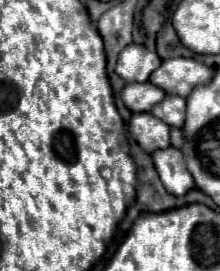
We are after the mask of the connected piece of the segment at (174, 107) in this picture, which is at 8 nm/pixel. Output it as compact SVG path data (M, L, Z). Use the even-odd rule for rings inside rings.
M167 94L167 96L153 108L153 114L155 114L157 118L161 118L163 122L167 122L169 126L181 128L183 122L185 122L185 98Z

